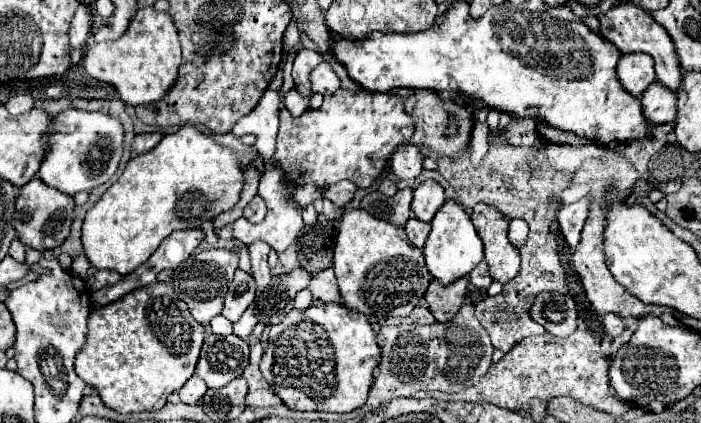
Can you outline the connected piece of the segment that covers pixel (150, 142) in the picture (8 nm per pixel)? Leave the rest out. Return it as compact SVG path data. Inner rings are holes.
M138 133L132 141L132 151L136 155L140 153L146 153L150 149L154 149L158 145L158 141L162 139L162 133Z

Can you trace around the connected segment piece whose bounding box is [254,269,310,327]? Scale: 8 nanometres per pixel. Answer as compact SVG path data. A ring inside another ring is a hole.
M294 269L284 275L276 275L270 279L270 285L258 295L254 315L258 323L264 323L266 327L272 327L284 319L292 305L298 291L308 287L310 273L304 269Z

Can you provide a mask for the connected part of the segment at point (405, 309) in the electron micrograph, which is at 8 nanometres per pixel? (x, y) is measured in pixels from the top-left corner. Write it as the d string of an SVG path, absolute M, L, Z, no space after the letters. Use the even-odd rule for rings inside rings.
M364 209L346 211L338 229L334 271L344 305L366 317L408 317L412 309L420 305L432 279L422 249L408 243L402 227L380 221Z

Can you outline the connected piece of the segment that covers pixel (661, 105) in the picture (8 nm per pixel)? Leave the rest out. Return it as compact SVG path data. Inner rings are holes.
M652 83L644 91L640 101L642 101L642 111L650 123L662 125L662 123L674 121L674 117L676 117L676 95L672 95L672 91L666 91L666 87Z

